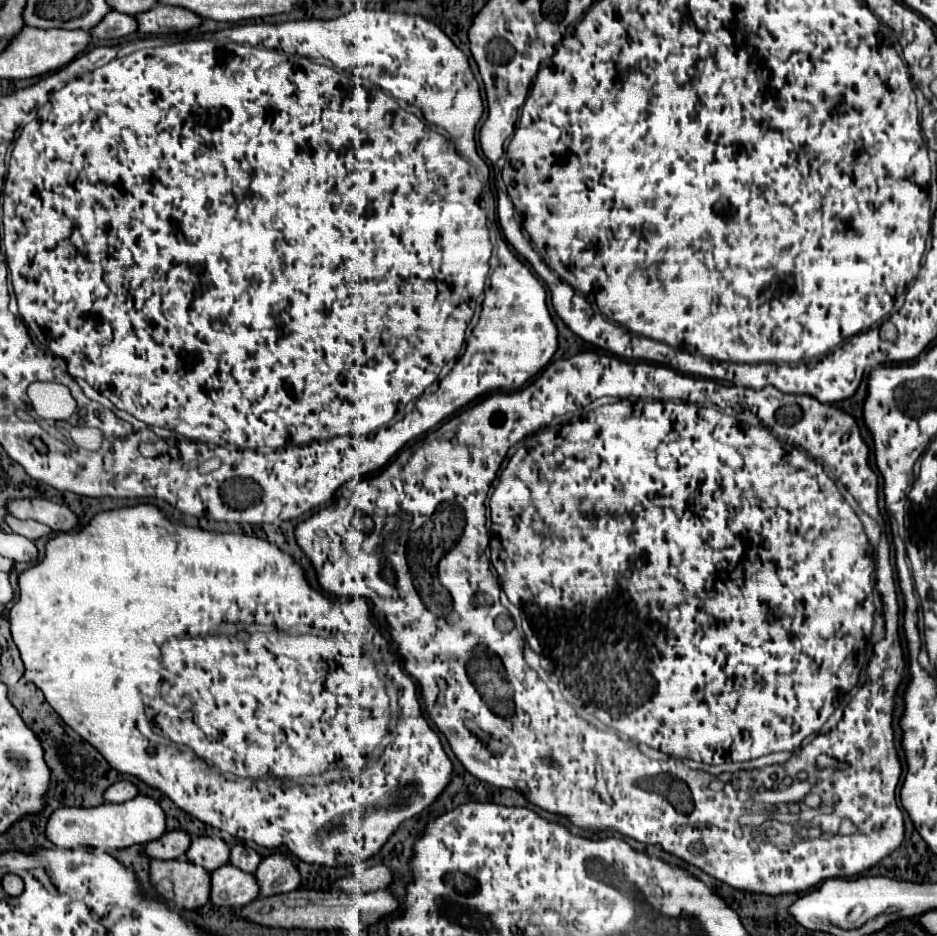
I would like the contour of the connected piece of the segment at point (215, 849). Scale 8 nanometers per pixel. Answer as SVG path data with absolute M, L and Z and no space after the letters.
M196 837L186 851L186 859L194 865L204 867L208 873L226 865L230 857L230 847L220 837Z

